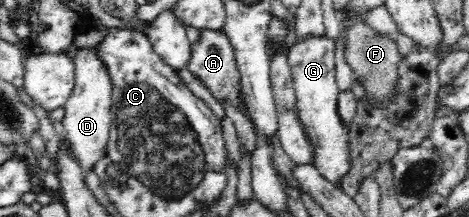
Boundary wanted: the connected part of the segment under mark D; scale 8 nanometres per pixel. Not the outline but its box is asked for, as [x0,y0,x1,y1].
[57,47,113,172]

